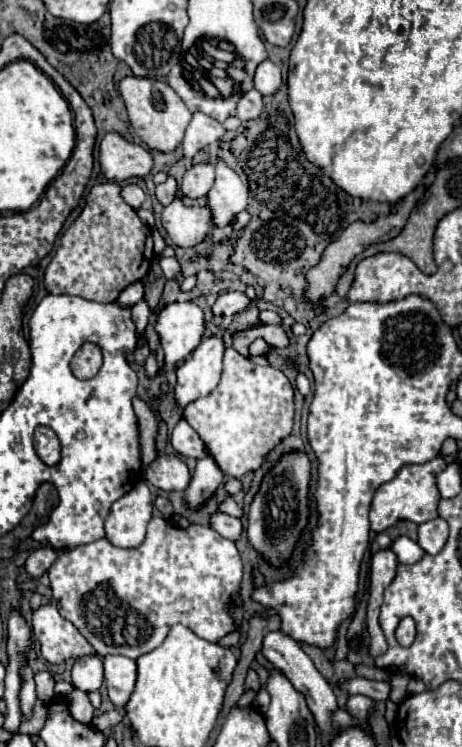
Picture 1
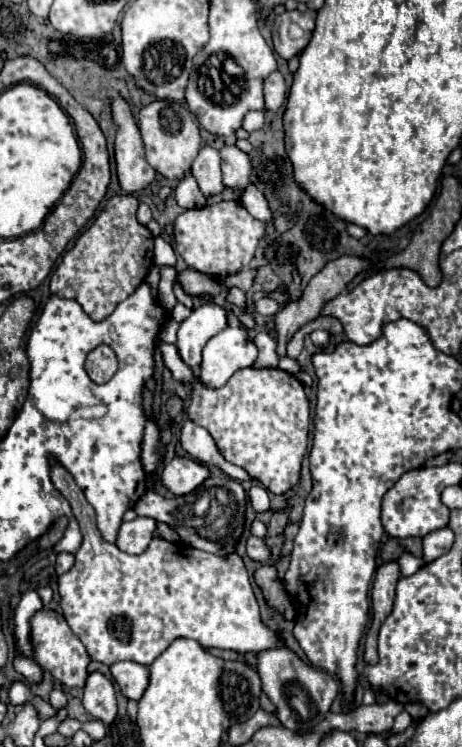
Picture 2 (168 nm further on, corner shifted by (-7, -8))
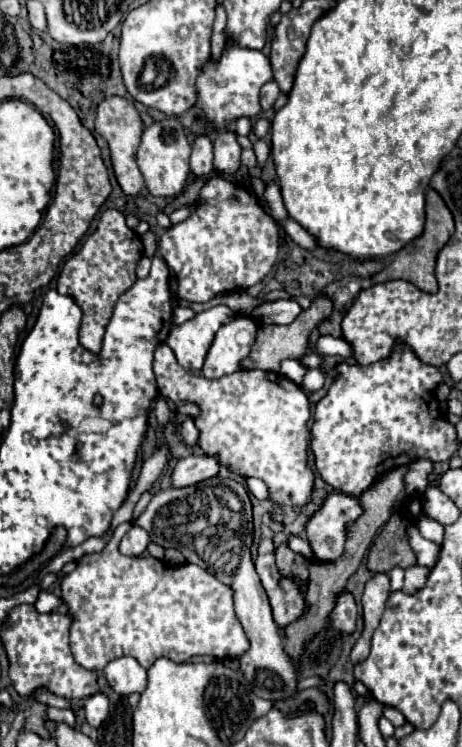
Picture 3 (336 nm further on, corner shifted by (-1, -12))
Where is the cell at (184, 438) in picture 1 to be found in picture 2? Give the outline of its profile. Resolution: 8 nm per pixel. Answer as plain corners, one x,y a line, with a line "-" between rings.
185,420
185,422
183,422
181,446
183,446
183,450
185,450
191,458
201,460
201,462
205,462
205,464
215,464
215,466
219,466
219,468
221,468
227,476
231,476
233,480
251,482
251,476
249,476
243,468
239,468
239,466
235,466
235,464
229,464
229,462
219,454
217,446
215,446
215,440
211,438
211,434
209,434
205,428
197,426
193,420

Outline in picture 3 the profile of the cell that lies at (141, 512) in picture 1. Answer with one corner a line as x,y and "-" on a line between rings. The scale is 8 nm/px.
133,526
133,528
121,538
119,552
125,554
125,556
141,556
141,554
145,552
147,544
149,544
147,532
143,532
143,528
139,528
139,526

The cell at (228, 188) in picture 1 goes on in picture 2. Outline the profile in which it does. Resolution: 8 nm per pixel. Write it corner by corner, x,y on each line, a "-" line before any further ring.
223,146
221,148
221,172
223,184
227,188
245,190
249,184
249,176
253,172
249,156
239,150
237,146

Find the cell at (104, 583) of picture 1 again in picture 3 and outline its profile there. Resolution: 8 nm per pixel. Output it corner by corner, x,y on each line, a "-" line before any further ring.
130,522
120,524
113,533
111,542
97,554
85,554
81,560
77,560
77,568
63,576
61,580
61,600
67,604
69,608
69,616
71,616
71,628
69,628
69,634
71,634
71,652
73,652
73,658
77,664
81,664
83,668
87,670
93,670
93,672
101,672
111,660
115,658
121,658
121,656
131,656
135,658
143,668
149,668
159,656
167,656
175,662
187,662
191,656
197,656
197,654
209,654
209,656
215,656
219,660
223,658
237,658
237,656
243,656
247,650
249,650
249,640
247,640
247,634
235,614
235,608
233,608
233,588
219,582
213,574
209,574
205,568
197,566
197,564
181,564
181,566
167,566
163,560
157,560
153,556
123,556
119,552
119,541
132,527

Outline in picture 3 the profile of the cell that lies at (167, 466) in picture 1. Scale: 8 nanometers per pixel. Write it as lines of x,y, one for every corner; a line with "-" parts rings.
187,456
175,464
171,472
171,484
173,488
193,486
207,478
217,476
217,472
219,472
219,462
213,456

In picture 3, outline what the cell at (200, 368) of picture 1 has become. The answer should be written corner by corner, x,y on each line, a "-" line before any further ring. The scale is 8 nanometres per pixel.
241,316
219,328
215,340
205,356
205,364
201,368
203,376
209,380
223,378
225,374
233,374
241,368
241,360
245,360
255,344
257,324
249,316

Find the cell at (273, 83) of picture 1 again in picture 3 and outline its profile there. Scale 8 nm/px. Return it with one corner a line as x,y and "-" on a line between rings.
275,80
267,82
267,84
261,88
261,108
263,108
265,112
273,108
273,104
275,104
279,92
281,92
281,90
279,90
279,86
277,86

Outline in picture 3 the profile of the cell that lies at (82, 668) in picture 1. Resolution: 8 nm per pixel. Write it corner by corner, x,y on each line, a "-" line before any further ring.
97,692
97,694
93,694
93,696
89,696
89,698
85,700
83,710
85,710
87,722
97,728
97,726
101,726
101,722
103,722
103,720
107,718
107,714
109,714
109,700
107,700
107,696
105,696
103,692

